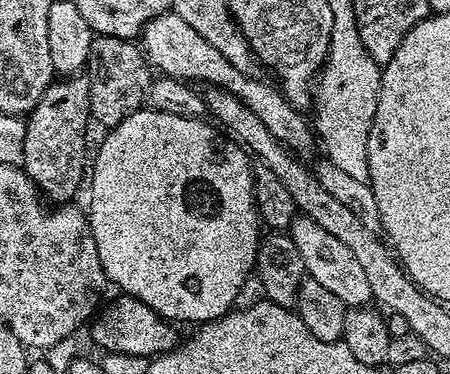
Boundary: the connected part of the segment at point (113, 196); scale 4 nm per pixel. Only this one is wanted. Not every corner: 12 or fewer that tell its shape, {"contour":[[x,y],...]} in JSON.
{"contour":[[137,110],[90,164],[102,270],[167,322],[233,311],[253,161]]}

